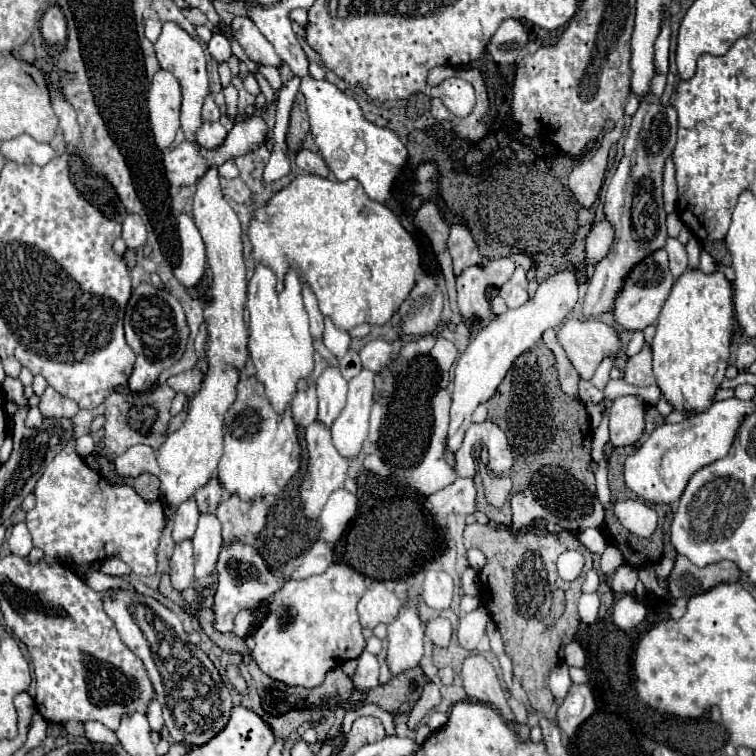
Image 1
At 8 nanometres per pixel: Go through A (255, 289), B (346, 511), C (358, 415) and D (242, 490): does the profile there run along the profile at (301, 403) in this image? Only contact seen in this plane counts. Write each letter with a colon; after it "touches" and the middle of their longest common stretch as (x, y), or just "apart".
A: touches (292, 398)
B: apart
C: apart
D: touches (293, 419)

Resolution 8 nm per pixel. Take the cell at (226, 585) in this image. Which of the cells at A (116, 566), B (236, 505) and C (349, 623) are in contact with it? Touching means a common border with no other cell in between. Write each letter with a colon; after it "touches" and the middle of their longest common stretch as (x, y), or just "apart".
A: apart
B: touches (240, 543)
C: touches (277, 590)

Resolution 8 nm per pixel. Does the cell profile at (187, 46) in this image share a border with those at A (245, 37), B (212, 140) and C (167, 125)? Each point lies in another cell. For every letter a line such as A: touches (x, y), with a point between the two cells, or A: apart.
A: apart
B: touches (196, 134)
C: touches (173, 75)

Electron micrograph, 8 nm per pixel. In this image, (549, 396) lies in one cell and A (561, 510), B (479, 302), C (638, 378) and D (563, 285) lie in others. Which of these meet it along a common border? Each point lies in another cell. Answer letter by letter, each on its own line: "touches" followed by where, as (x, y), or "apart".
A: touches (565, 470)
B: apart
C: apart
D: touches (511, 367)

